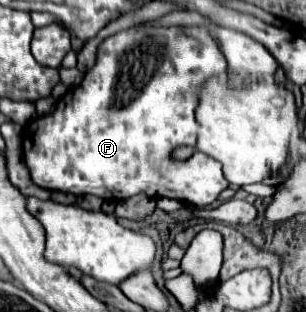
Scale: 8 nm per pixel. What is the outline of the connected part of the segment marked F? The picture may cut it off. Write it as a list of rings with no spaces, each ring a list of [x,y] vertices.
[[[135,25],[131,29],[119,31],[111,37],[107,37],[107,39],[103,39],[97,47],[95,65],[85,73],[83,81],[77,87],[71,87],[61,97],[61,99],[65,99],[65,103],[59,101],[57,109],[51,115],[37,117],[25,129],[27,135],[23,139],[23,153],[25,153],[25,163],[31,171],[33,183],[47,189],[47,191],[65,191],[65,193],[73,193],[73,195],[97,195],[101,199],[113,199],[113,201],[121,201],[121,199],[133,197],[137,193],[145,193],[145,195],[155,197],[155,199],[169,197],[169,199],[177,199],[177,201],[189,201],[195,207],[211,205],[217,199],[217,195],[229,185],[223,177],[221,163],[217,163],[215,159],[211,159],[209,155],[205,155],[201,151],[195,151],[185,161],[173,159],[171,153],[177,147],[193,147],[195,149],[197,131],[199,131],[199,125],[195,121],[195,105],[197,105],[197,95],[199,95],[201,83],[203,83],[203,79],[207,79],[211,75],[221,75],[223,71],[227,71],[227,61],[223,59],[223,53],[219,51],[219,43],[215,43],[215,39],[211,39],[211,33],[203,31],[203,27],[181,27],[181,25],[177,25],[177,27],[147,27],[147,25]]]

